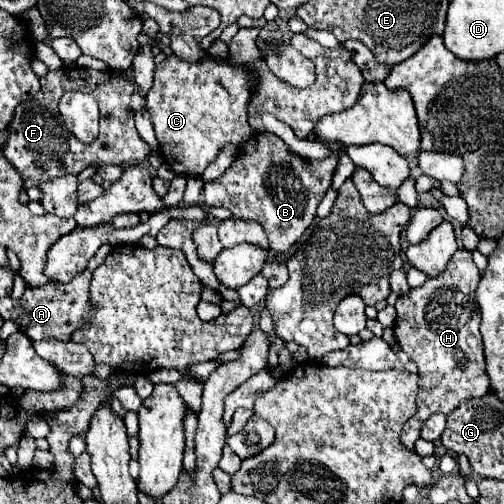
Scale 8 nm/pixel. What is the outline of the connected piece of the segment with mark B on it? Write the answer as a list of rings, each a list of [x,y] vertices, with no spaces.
[[[255,133],[239,147],[239,155],[235,163],[225,171],[225,175],[205,183],[205,205],[227,207],[235,217],[257,221],[263,225],[271,249],[285,253],[313,223],[317,205],[321,203],[325,191],[331,187],[331,175],[335,171],[337,153],[341,147],[333,143],[327,145],[333,149],[335,157],[311,159],[309,165],[303,165],[301,159],[295,157],[277,135]]]

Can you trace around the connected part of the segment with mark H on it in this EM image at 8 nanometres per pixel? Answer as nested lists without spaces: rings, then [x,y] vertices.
[[[459,247],[441,275],[427,279],[421,287],[401,295],[395,303],[395,337],[399,347],[419,367],[417,413],[403,425],[401,431],[401,443],[409,449],[413,449],[413,443],[419,439],[425,419],[435,413],[449,415],[457,403],[485,397],[491,391],[483,359],[483,341],[479,333],[481,311],[475,297],[479,281],[481,273],[473,263],[471,251]]]

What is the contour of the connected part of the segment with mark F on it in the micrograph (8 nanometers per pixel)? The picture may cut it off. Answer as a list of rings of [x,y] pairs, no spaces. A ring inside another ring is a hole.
[[[61,69],[61,71],[49,71],[47,77],[41,79],[41,91],[21,103],[15,111],[15,117],[9,125],[9,139],[3,147],[5,159],[17,169],[17,173],[23,179],[23,187],[39,187],[41,183],[65,177],[65,175],[77,175],[83,169],[91,165],[131,165],[145,161],[147,153],[151,151],[149,145],[139,137],[133,125],[133,109],[129,105],[131,93],[137,91],[137,85],[125,83],[119,71],[101,73],[101,71],[89,71],[89,69]],[[73,89],[87,89],[87,93],[93,93],[97,97],[99,109],[101,109],[101,135],[97,137],[97,143],[93,145],[79,145],[79,141],[73,139],[67,129],[63,129],[57,103],[65,91]]]

